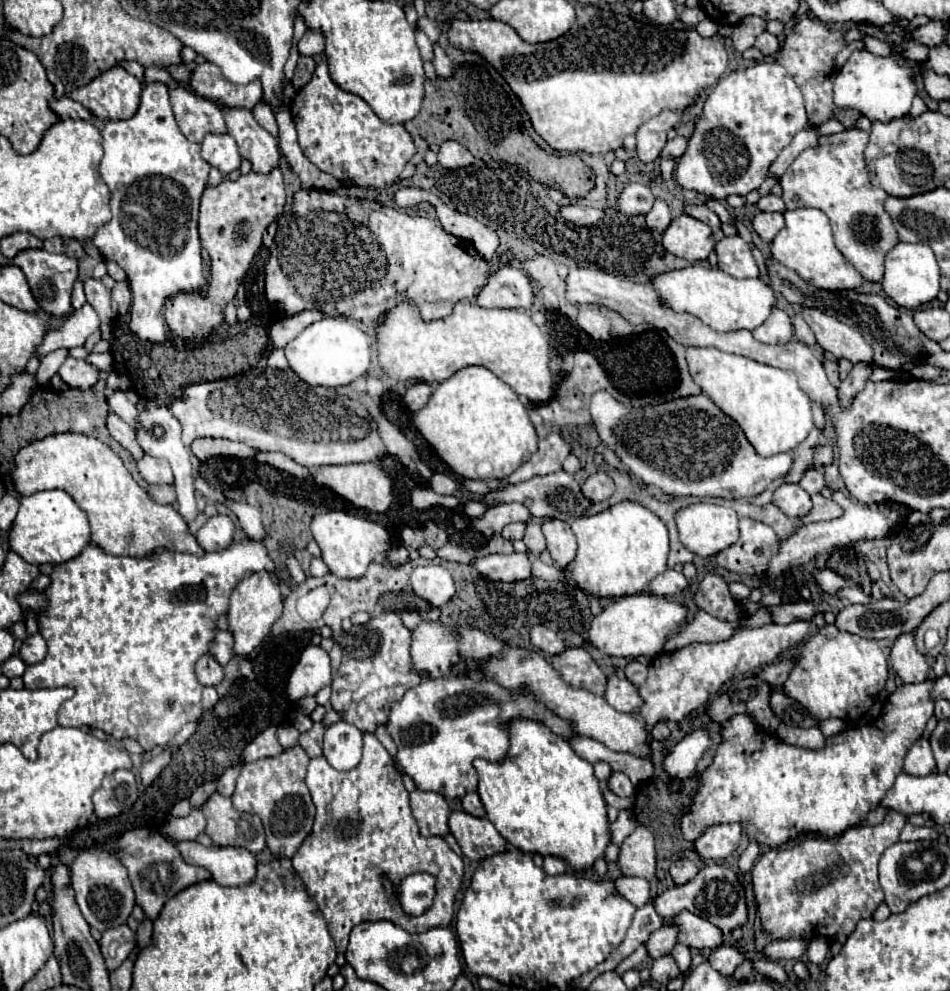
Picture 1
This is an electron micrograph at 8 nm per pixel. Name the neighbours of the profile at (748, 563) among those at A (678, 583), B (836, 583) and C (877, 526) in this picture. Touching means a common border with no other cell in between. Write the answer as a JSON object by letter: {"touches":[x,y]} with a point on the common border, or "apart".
{"A":"apart","B":"apart","C":{"touches":[771,557]}}

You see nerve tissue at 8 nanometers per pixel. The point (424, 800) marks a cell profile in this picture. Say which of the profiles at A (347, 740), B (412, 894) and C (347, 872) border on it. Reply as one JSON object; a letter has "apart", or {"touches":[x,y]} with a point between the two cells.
{"A":"apart","B":"apart","C":{"touches":[417,823]}}

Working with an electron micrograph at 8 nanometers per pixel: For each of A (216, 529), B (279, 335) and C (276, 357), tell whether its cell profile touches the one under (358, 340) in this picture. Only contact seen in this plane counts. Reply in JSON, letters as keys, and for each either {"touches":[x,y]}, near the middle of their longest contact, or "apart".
{"A":"apart","B":{"touches":[303,330]},"C":{"touches":[285,357]}}

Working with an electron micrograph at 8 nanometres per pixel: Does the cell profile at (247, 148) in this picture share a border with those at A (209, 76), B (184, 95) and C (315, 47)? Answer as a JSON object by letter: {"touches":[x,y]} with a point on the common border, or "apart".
{"A":{"touches":[237,107]},"B":{"touches":[224,120]},"C":"apart"}

